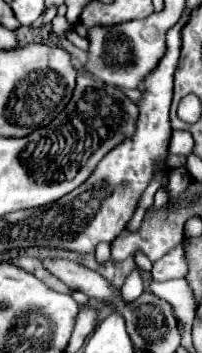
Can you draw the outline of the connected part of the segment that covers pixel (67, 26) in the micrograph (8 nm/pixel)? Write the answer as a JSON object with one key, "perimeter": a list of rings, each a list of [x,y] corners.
{"perimeter":[[[55,16],[53,22],[51,22],[51,30],[53,30],[57,36],[65,36],[65,34],[67,34],[69,30],[73,30],[73,28],[75,28],[75,24],[67,22],[65,16]]]}

